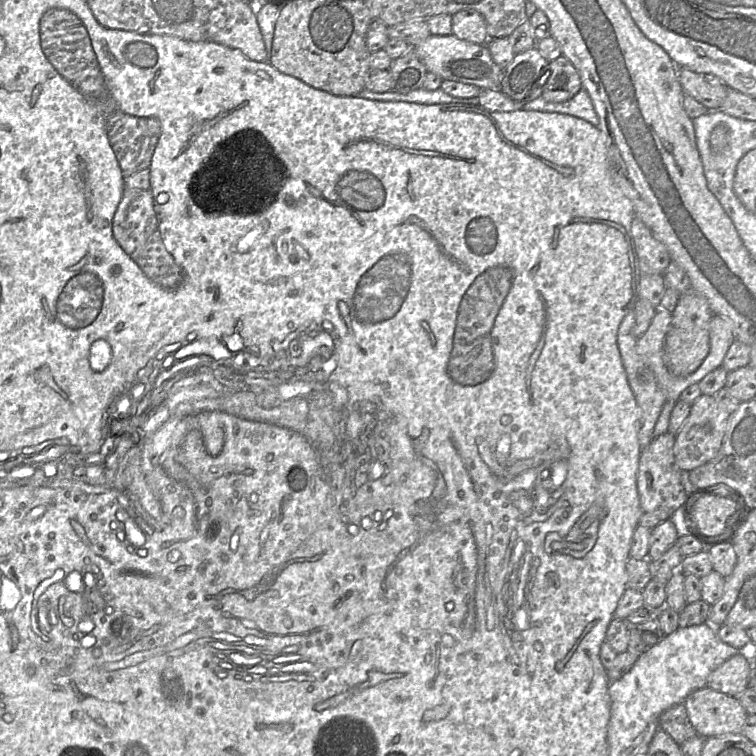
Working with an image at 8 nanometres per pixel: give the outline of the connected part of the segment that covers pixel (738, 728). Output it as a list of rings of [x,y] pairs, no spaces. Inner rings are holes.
[[[704,687],[691,693],[683,704],[700,737],[742,734],[748,714],[736,698]]]

